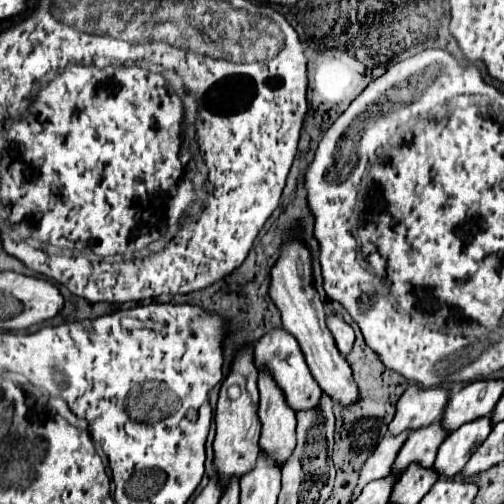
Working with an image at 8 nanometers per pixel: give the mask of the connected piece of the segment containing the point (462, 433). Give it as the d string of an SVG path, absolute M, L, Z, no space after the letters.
M477 418L465 426L461 426L457 432L449 434L445 442L439 446L433 470L443 478L453 478L463 470L467 460L471 458L473 450L481 446L481 442L491 432L491 418Z

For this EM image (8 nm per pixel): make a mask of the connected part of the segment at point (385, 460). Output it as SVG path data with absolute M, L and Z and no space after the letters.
M401 432L399 436L385 436L377 444L377 448L373 450L373 454L365 460L365 464L359 470L359 480L357 480L357 486L353 490L353 498L351 500L355 500L369 482L385 478L391 472L393 458L397 456L397 450L403 446L405 436L407 436L407 432Z

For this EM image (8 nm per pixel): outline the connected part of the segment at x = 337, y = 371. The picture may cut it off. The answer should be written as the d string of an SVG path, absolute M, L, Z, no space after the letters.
M293 240L287 242L281 250L281 258L277 260L277 264L271 270L271 290L269 290L273 302L277 304L277 308L281 310L281 318L283 318L283 326L295 336L295 340L299 342L307 366L313 374L313 378L317 380L317 384L321 386L321 390L333 398L333 402L339 402L341 406L353 406L361 400L359 388L353 380L351 368L347 364L347 360L337 352L337 346L331 338L331 332L325 324L325 304L319 298L315 286L313 286L313 278L311 278L311 254L305 248L303 242Z

